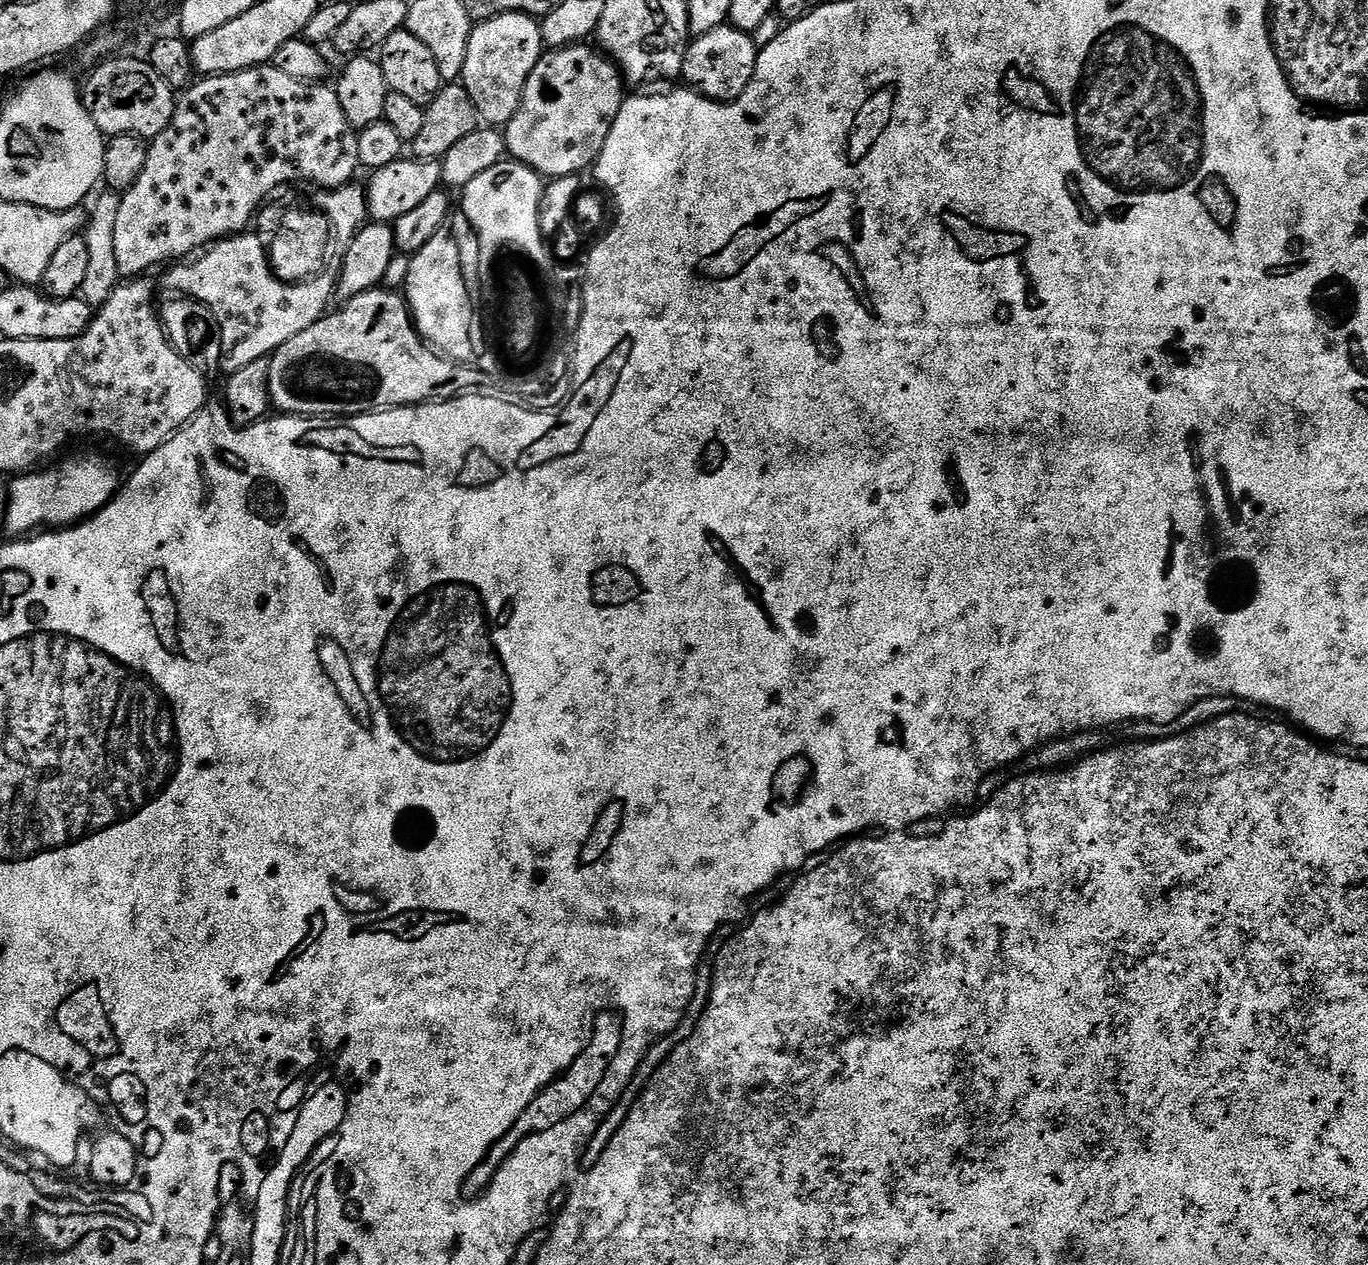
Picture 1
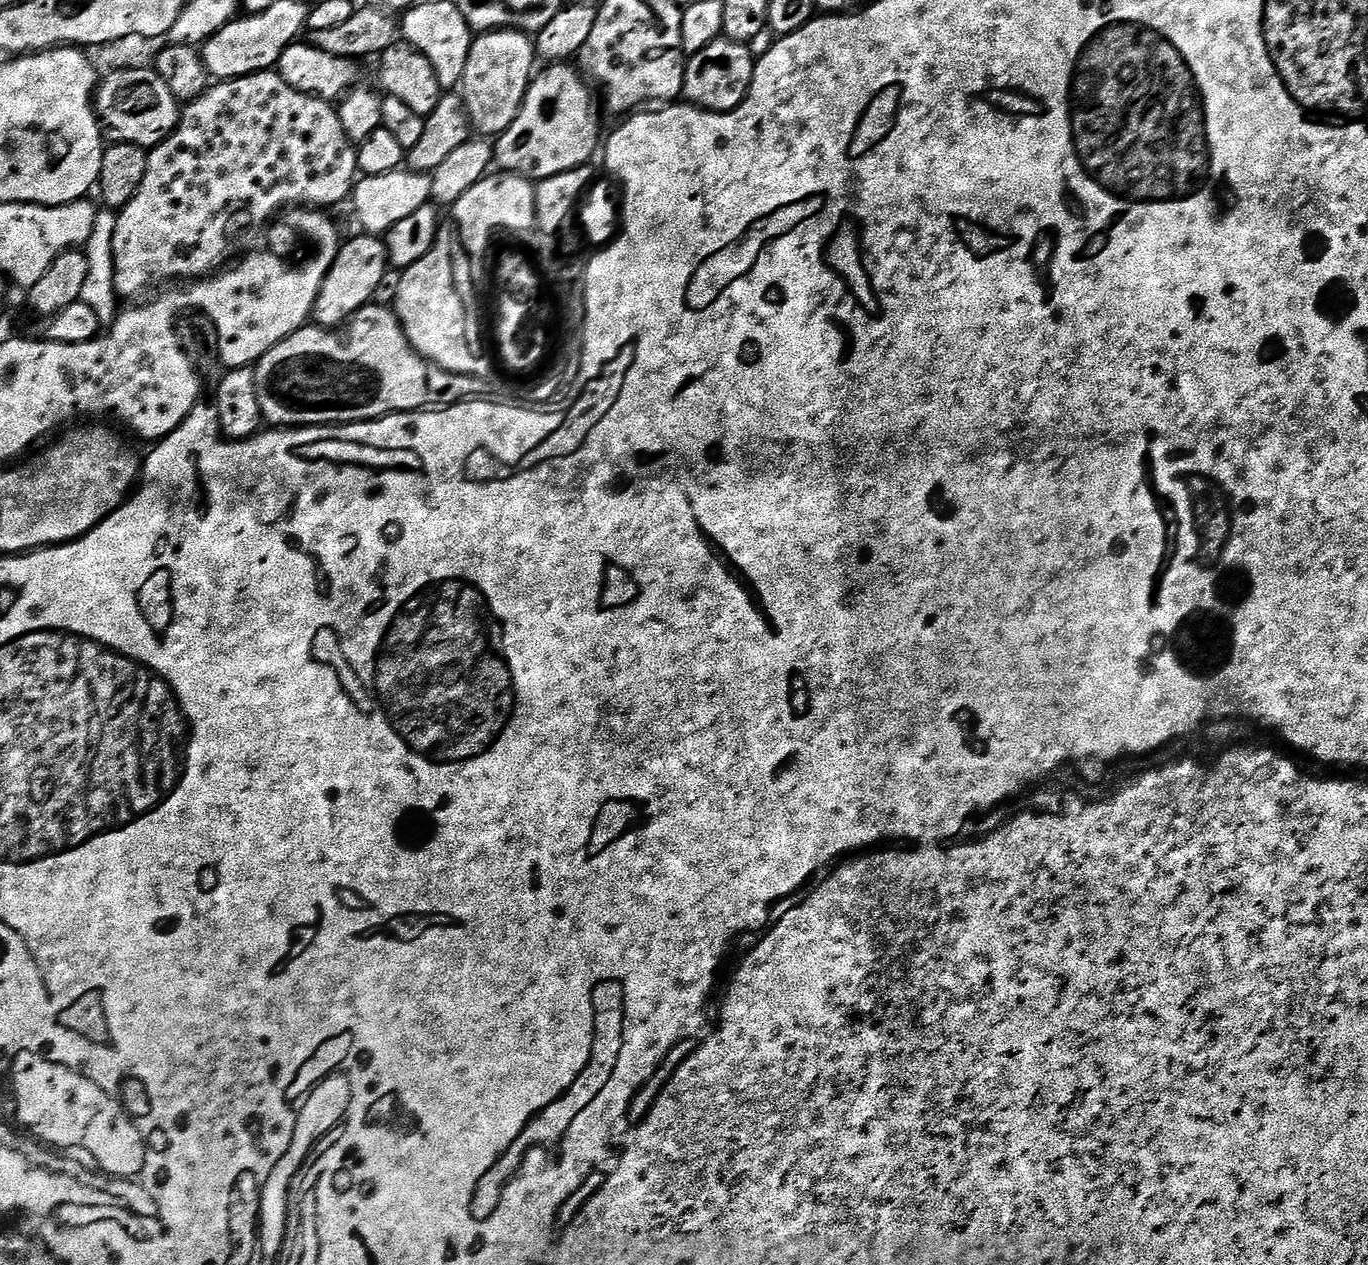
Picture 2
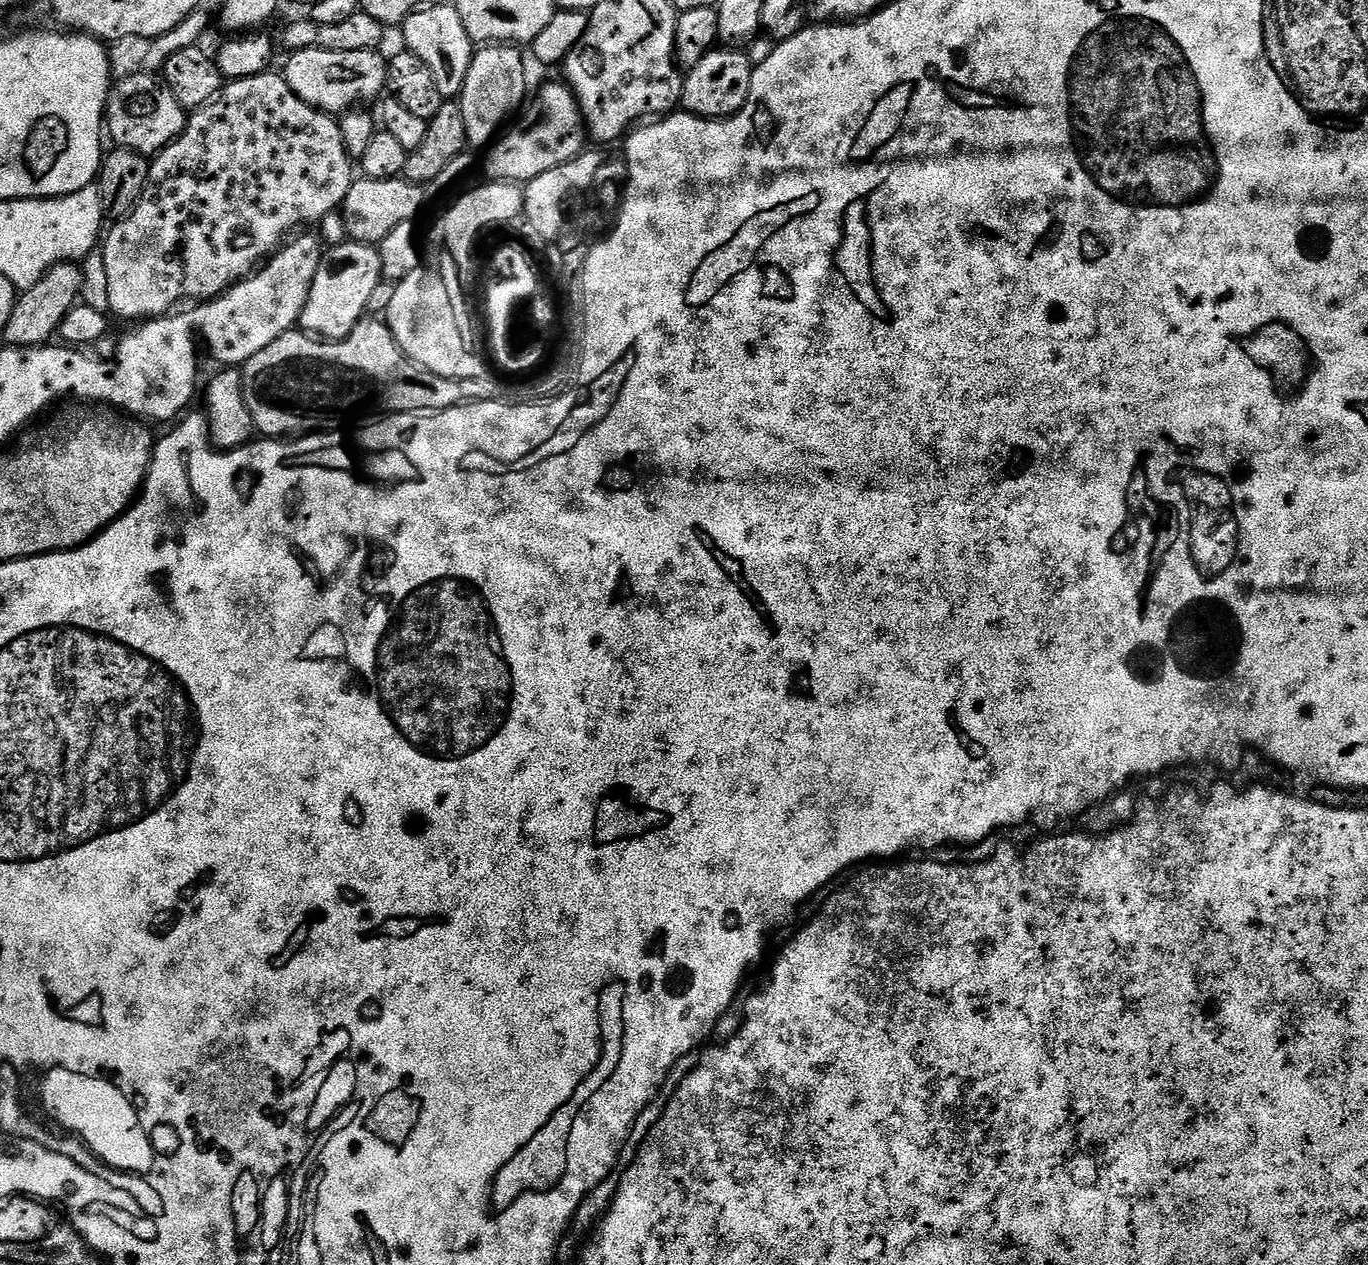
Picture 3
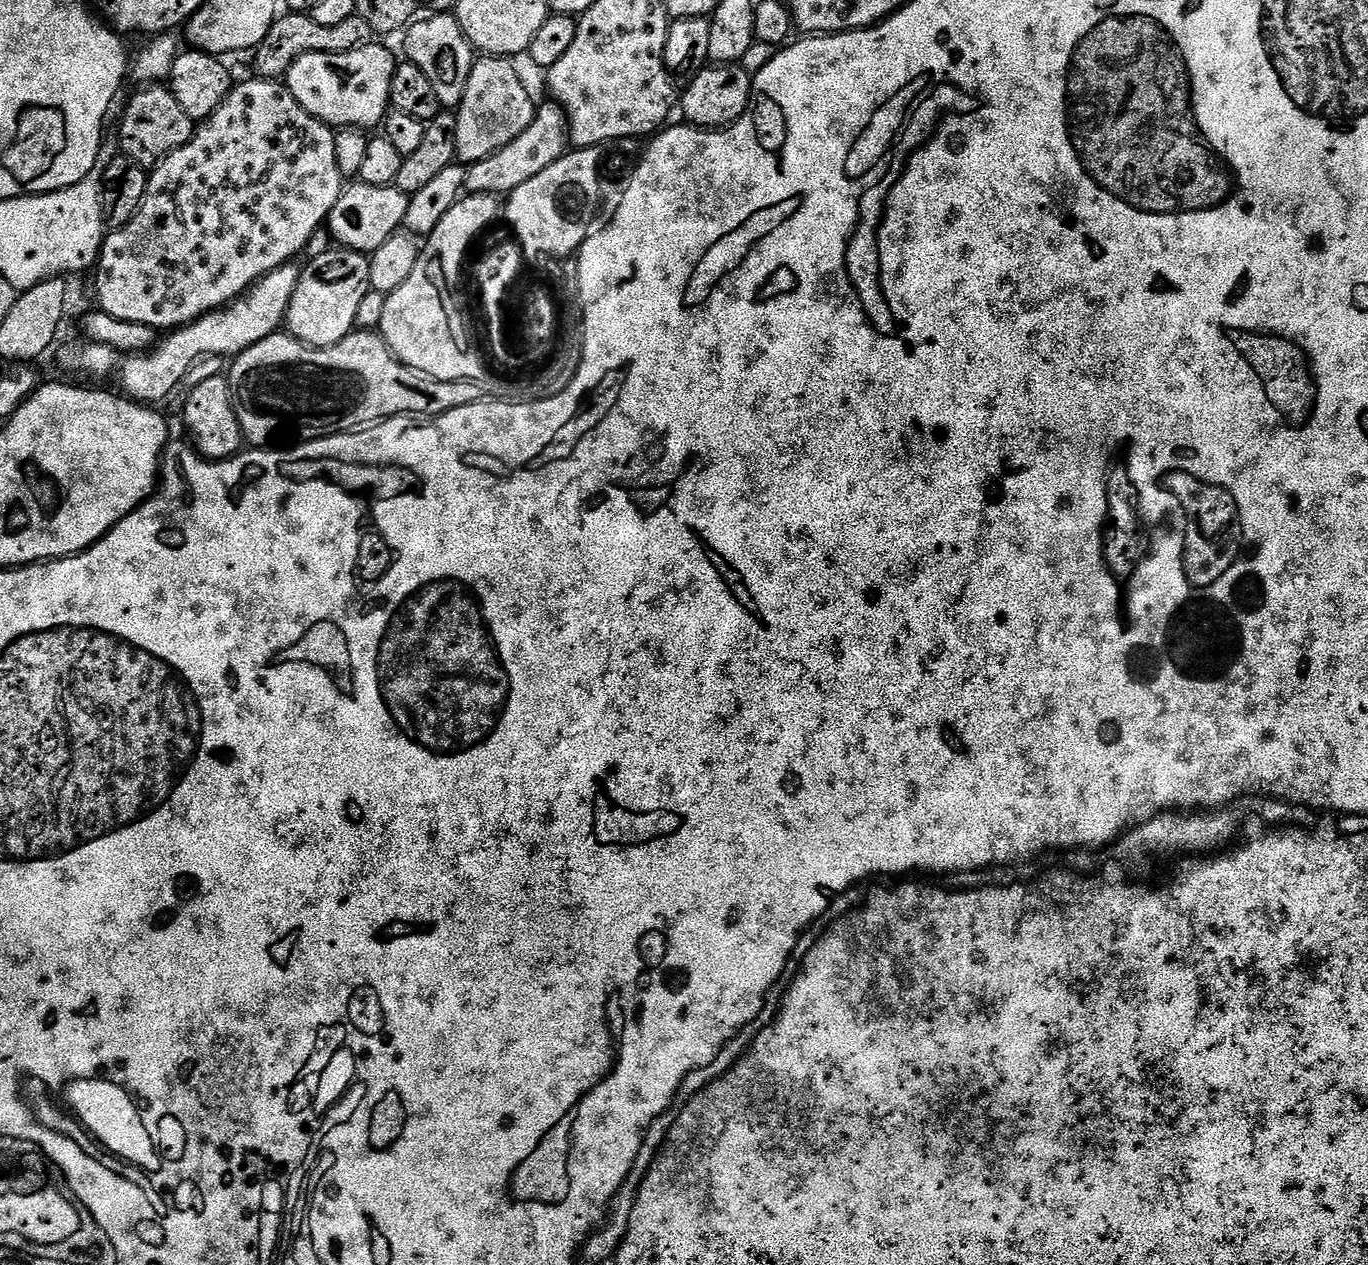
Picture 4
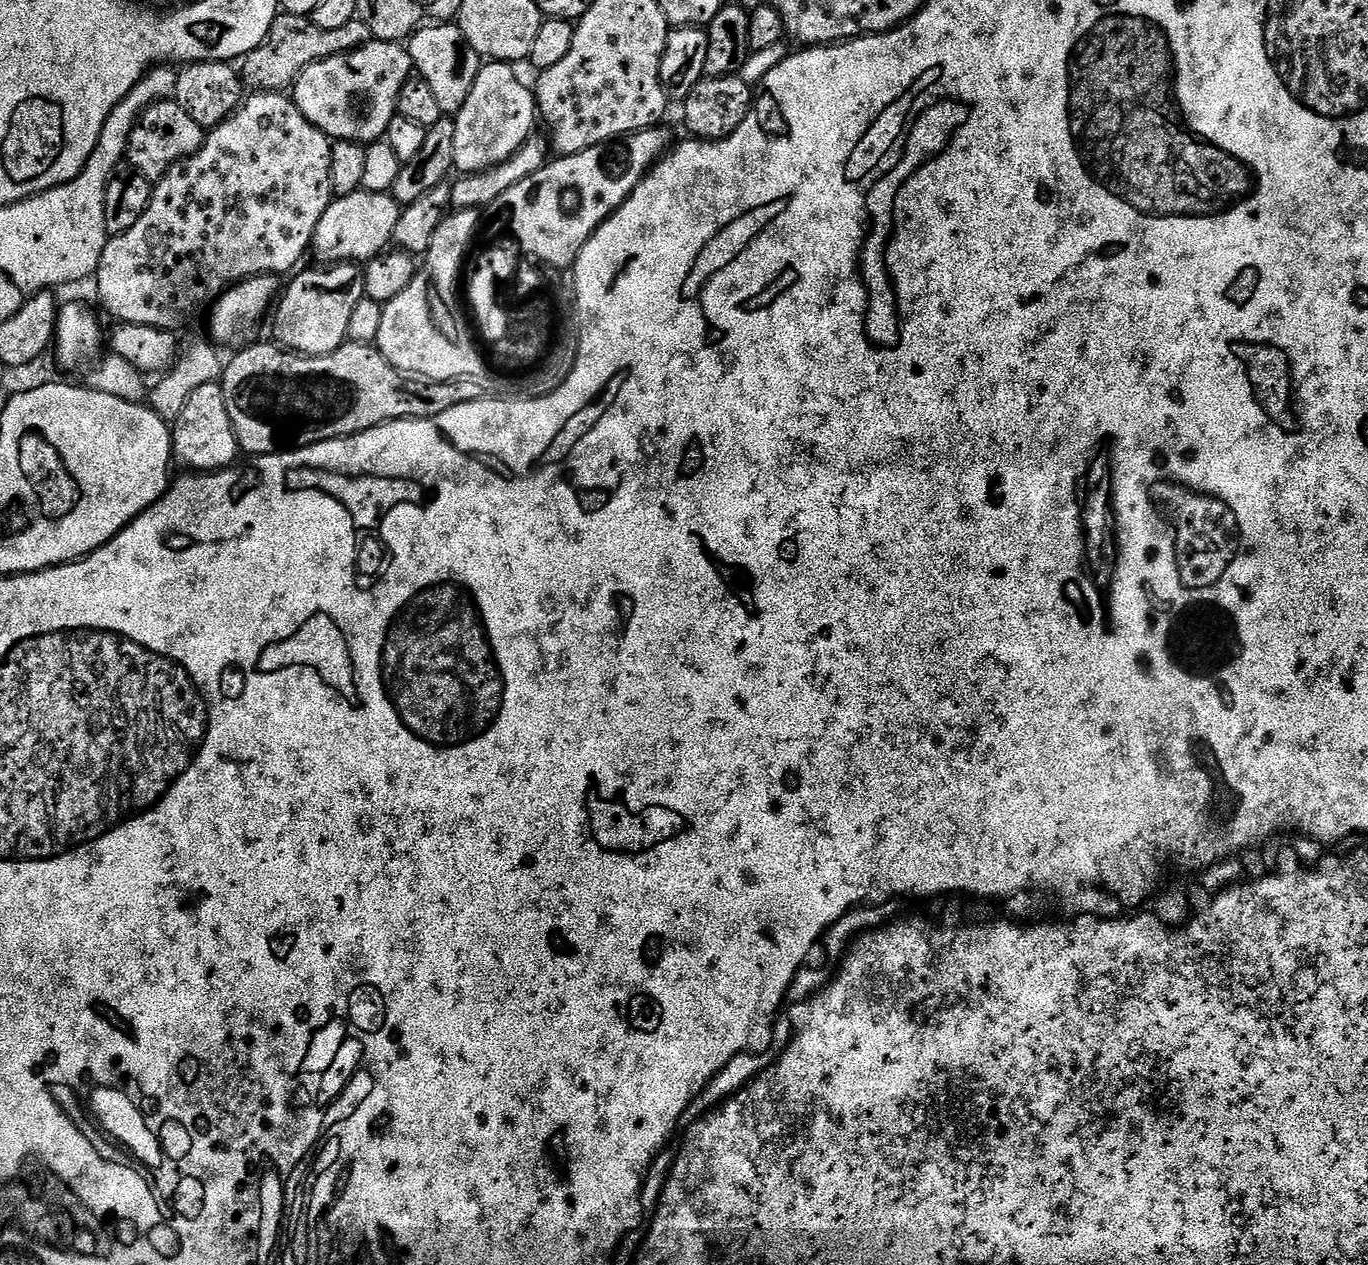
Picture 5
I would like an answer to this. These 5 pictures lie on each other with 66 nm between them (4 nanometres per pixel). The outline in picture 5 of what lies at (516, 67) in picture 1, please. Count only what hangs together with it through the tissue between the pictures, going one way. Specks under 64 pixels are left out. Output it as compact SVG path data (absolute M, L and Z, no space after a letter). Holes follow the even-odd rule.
M488 62L481 67L478 78L474 78L474 86L470 90L470 98L466 98L466 102L462 106L460 112L455 113L454 119L456 122L456 129L454 130L454 168L457 173L467 174L469 172L485 172L491 168L496 168L502 162L506 162L511 156L518 151L518 149L526 143L526 141L534 135L535 124L538 124L538 109L536 106L536 97L533 89L528 88L520 81L520 76L516 73L517 69L511 64L502 64L499 62Z

